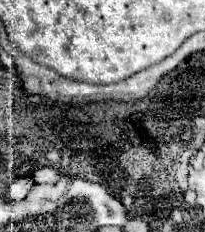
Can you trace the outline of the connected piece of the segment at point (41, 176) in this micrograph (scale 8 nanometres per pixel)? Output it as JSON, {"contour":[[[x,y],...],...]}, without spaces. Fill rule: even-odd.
{"contour":[[[44,167],[41,169],[36,170],[34,174],[32,175],[34,182],[36,183],[56,183],[58,181],[58,178],[60,175],[58,174],[58,171],[50,168],[50,167]]]}

